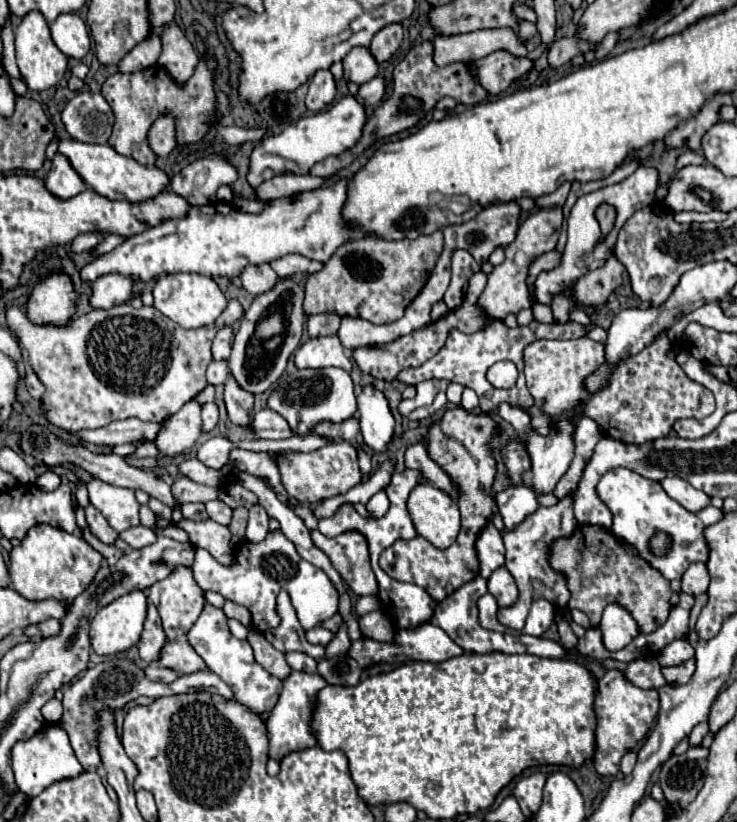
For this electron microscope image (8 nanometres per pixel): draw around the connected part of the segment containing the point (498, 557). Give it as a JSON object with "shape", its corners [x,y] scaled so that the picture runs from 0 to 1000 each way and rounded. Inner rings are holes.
{"shape":[[[664,635],[647,659],[645,659],[645,669],[647,669],[647,679],[650,679],[650,698],[661,706],[674,691],[685,689],[685,667],[682,667],[682,655],[680,647]]]}

